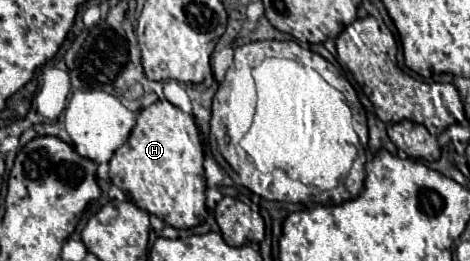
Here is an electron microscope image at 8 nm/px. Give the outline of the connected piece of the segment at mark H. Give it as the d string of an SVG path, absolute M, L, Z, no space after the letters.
M158 100L138 112L136 126L126 144L120 146L110 160L108 176L138 208L158 216L168 226L192 228L202 222L202 216L208 216L202 160L204 154L194 118L168 100Z

